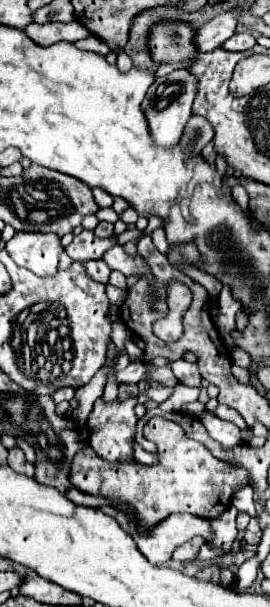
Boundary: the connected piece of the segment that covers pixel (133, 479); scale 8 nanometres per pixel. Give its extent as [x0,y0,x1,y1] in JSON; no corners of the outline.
[70,418,250,530]

